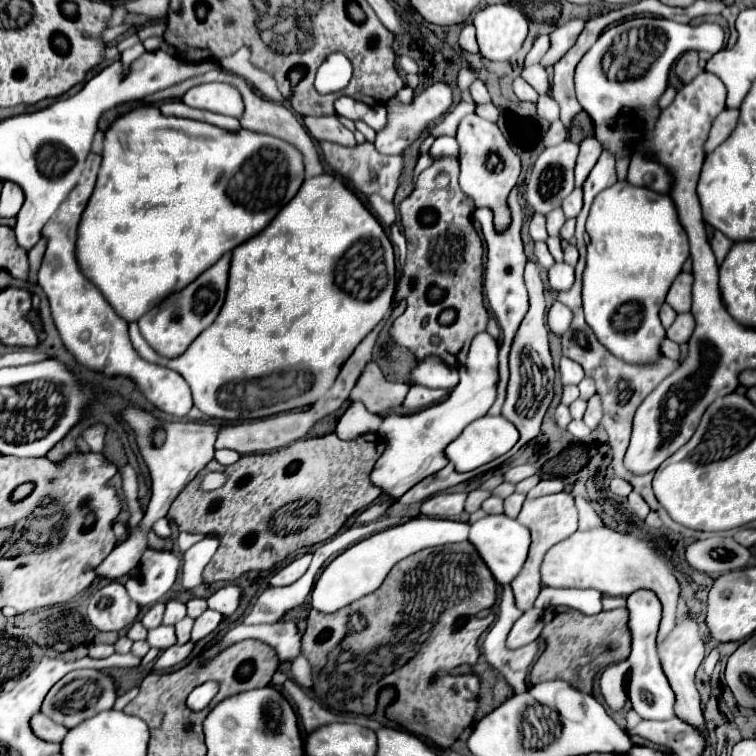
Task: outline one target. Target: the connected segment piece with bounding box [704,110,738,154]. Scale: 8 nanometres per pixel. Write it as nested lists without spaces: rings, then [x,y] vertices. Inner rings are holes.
[[[724,110],[716,116],[716,120],[712,122],[712,128],[710,128],[710,134],[708,134],[708,140],[704,144],[704,152],[710,154],[716,146],[720,146],[732,132],[732,128],[736,126],[736,120],[738,120],[738,110]]]

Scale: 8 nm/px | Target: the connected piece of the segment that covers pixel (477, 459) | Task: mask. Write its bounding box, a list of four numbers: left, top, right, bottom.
[446,414,518,472]

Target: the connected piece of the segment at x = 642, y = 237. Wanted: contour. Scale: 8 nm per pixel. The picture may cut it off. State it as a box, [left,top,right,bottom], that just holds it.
[582,182,689,366]

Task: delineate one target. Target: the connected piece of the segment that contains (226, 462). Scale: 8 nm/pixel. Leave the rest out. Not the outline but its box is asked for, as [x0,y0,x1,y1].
[214,449,241,466]

